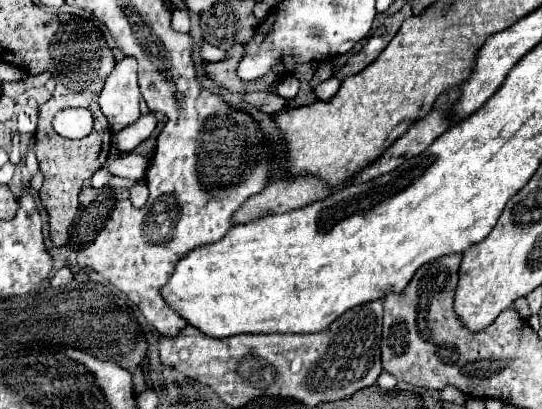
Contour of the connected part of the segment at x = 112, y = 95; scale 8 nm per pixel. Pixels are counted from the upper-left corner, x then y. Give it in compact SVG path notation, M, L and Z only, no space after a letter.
M124 57L104 83L100 109L116 133L140 117L140 89L136 83L136 59Z

